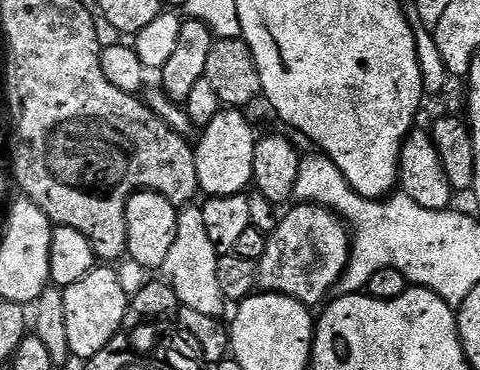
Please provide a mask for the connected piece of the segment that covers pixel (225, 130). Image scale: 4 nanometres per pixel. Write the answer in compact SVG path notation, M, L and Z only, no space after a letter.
M222 108L200 131L201 139L195 142L195 168L199 172L200 193L210 198L235 196L250 189L255 168L255 148L258 135L253 126L237 108Z

